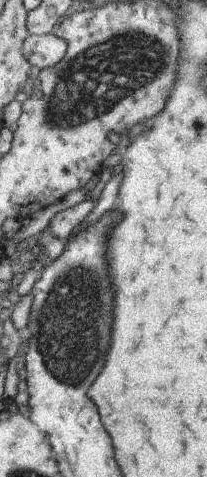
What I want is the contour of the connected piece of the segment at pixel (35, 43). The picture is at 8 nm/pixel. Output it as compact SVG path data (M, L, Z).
M53 33L48 35L30 35L25 40L23 51L26 58L39 69L55 66L67 54L69 45Z

